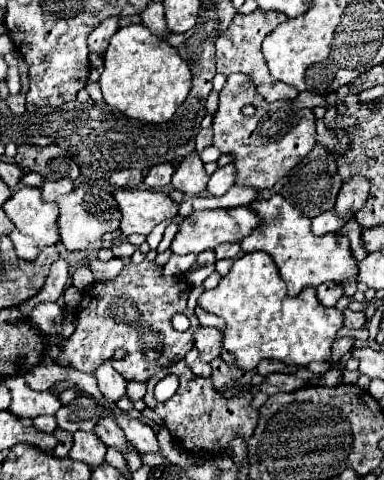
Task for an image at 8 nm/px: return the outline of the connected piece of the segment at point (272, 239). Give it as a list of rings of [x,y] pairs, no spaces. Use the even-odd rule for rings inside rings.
[[[272,195],[266,201],[254,201],[250,207],[264,219],[262,225],[240,243],[242,251],[264,251],[268,253],[276,267],[280,269],[280,275],[284,283],[288,285],[288,297],[296,297],[306,287],[318,287],[320,283],[332,281],[342,285],[344,295],[352,297],[358,291],[358,263],[350,251],[348,237],[338,237],[334,233],[316,237],[310,231],[310,219],[302,213],[296,213],[288,201],[284,201],[280,195]]]

